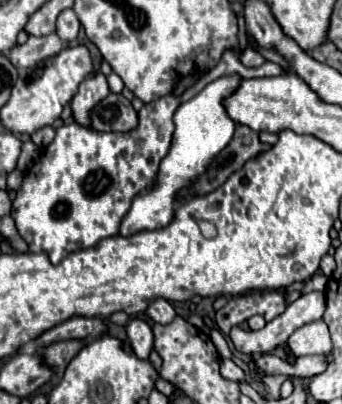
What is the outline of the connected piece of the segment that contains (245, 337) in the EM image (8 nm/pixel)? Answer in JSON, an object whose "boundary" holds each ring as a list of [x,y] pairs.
{"boundary":[[[320,291],[304,293],[300,299],[290,303],[284,313],[268,321],[262,329],[242,329],[232,327],[230,341],[236,351],[240,353],[266,353],[272,351],[276,345],[282,345],[288,341],[292,331],[298,327],[322,319],[326,311],[326,295]]]}

